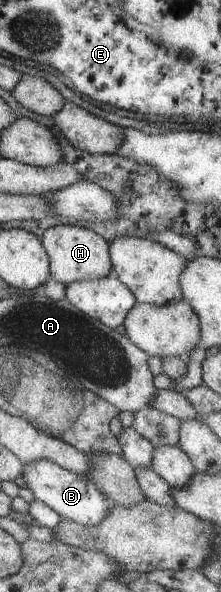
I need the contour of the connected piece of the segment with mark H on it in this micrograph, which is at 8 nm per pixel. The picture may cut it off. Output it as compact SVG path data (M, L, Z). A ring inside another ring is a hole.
M57 225L48 228L40 236L50 261L50 273L64 285L81 280L93 280L112 274L108 242L95 231L77 225Z

